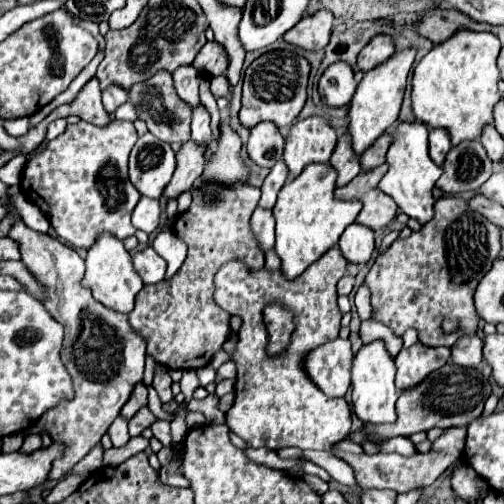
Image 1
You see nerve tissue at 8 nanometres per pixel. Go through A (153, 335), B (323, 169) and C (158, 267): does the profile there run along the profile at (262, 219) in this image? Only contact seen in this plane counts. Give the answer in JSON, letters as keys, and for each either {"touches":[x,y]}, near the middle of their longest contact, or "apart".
{"A":{"touches":[253,233]},"B":{"touches":[274,228]},"C":"apart"}

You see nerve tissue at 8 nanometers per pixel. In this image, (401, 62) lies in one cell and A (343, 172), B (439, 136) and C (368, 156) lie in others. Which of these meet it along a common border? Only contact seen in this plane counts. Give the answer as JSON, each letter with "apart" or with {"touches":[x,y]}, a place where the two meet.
{"A":{"touches":[351,143]},"B":"apart","C":{"touches":[372,144]}}

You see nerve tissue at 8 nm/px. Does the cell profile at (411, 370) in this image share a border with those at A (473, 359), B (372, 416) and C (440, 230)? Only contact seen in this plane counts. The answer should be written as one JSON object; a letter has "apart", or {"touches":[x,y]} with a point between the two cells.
{"A":{"touches":[450,355]},"B":{"touches":[394,375]},"C":{"touches":[433,346]}}

